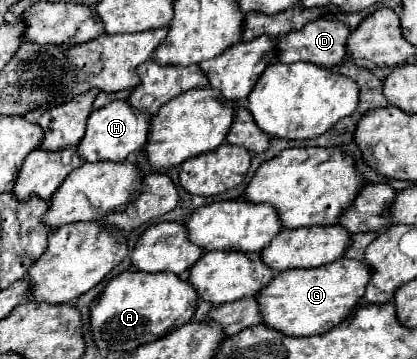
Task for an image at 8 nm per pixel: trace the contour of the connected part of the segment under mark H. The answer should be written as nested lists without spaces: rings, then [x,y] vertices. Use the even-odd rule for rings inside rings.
[[[127,100],[109,102],[103,108],[91,112],[91,116],[87,120],[85,138],[79,144],[79,154],[81,154],[81,158],[85,158],[85,162],[99,162],[99,160],[121,162],[129,154],[141,150],[147,144],[149,124],[151,124],[151,116],[129,106]]]

